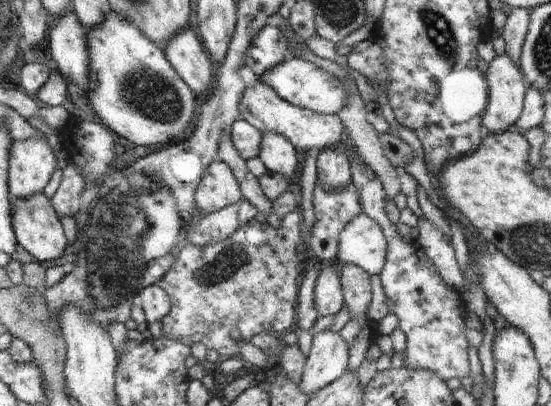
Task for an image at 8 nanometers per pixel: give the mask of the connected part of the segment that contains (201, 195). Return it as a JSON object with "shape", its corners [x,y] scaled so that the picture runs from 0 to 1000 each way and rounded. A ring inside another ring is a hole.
{"shape":[[[392,394],[377,409],[356,468],[356,502],[372,525],[385,527],[445,488],[423,414]]]}

